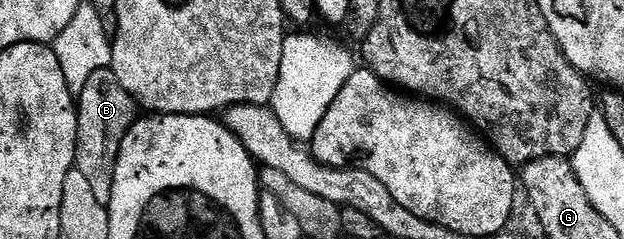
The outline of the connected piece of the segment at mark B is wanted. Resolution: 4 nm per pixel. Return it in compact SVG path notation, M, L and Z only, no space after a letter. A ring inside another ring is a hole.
M111 68L94 72L90 80L86 80L86 88L78 96L76 108L78 116L78 140L76 141L75 169L86 176L91 185L98 204L107 206L114 188L114 168L122 148L122 140L126 140L126 132L136 123L138 107L136 101L118 84L118 76L114 76Z

